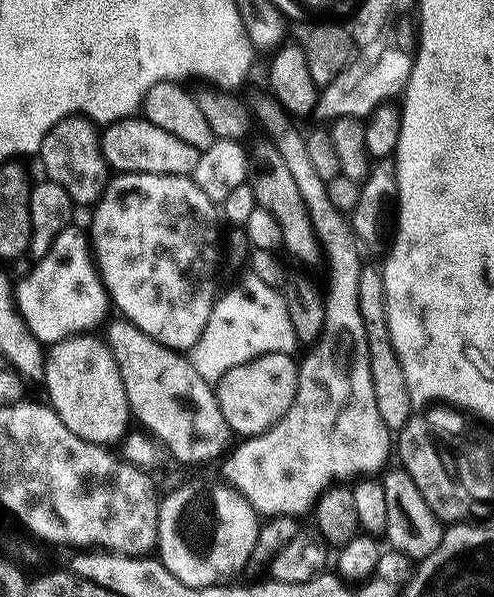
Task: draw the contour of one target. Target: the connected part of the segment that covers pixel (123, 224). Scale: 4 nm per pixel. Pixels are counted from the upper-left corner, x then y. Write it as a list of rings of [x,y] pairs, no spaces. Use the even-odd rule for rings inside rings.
[[[123,172],[114,175],[105,185],[105,191],[100,200],[92,205],[93,232],[91,228],[91,247],[95,253],[97,270],[101,273],[101,281],[109,292],[109,298],[114,309],[117,308],[122,317],[133,323],[136,328],[143,330],[151,338],[155,338],[163,346],[174,350],[191,350],[195,342],[203,334],[203,326],[207,326],[207,318],[211,318],[214,300],[218,299],[217,292],[217,224],[213,221],[215,204],[208,200],[203,190],[189,176],[172,176],[171,174],[147,174],[146,172]]]

